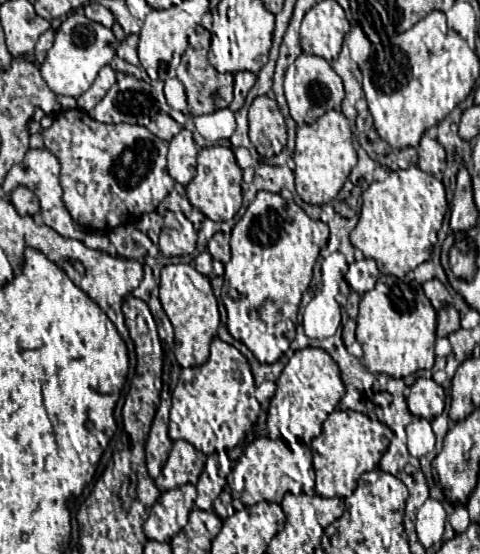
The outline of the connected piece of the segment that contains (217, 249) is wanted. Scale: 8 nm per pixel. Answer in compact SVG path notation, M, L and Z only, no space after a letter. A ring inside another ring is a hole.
M217 232L208 242L207 249L211 256L226 264L231 259L231 250L229 244L227 244L226 239L224 238L223 233ZM225 249L228 249L227 251Z

